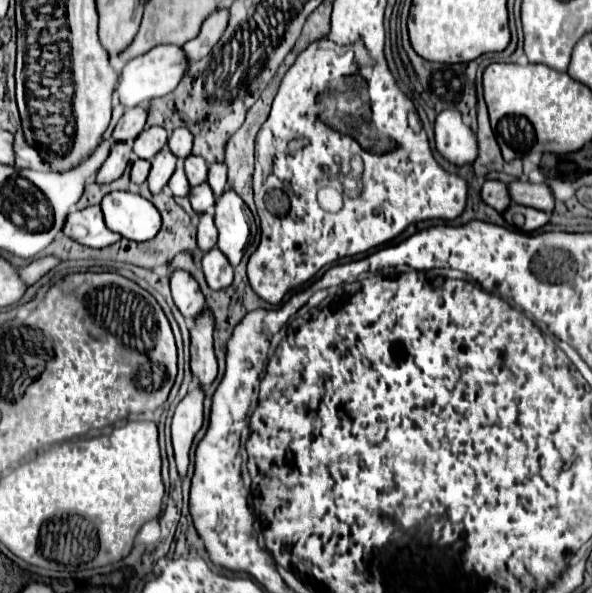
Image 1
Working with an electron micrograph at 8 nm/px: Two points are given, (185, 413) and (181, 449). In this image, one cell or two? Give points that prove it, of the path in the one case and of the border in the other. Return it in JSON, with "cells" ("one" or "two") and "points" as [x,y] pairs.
{"cells":"one","points":[[182,431]]}

